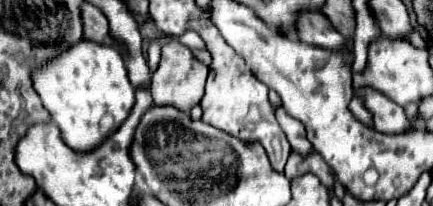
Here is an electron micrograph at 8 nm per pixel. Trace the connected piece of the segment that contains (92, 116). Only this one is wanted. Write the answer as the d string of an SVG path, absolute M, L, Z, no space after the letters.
M81 41L55 61L35 69L33 85L43 107L61 129L63 141L75 151L89 151L101 145L105 137L99 131L99 121L105 113L115 117L115 129L119 129L135 105L135 87L127 79L121 53L111 45L99 45L93 41Z

